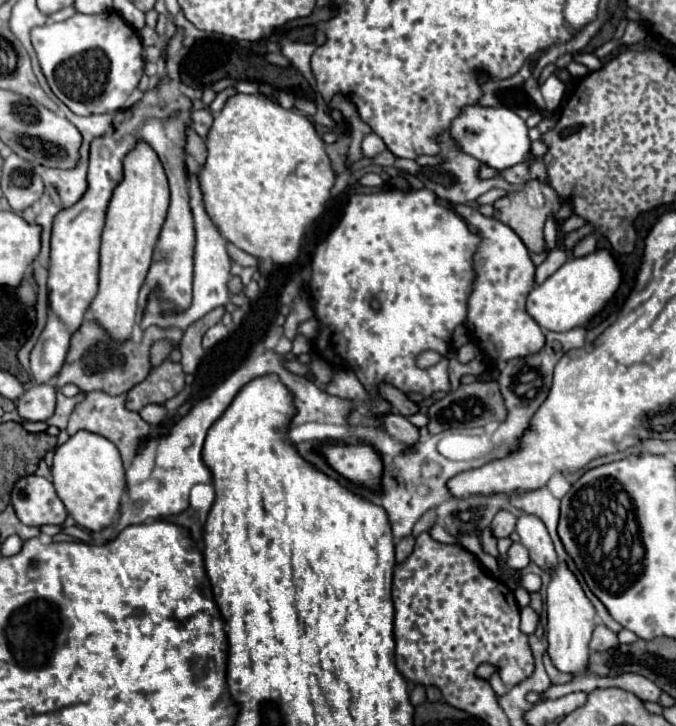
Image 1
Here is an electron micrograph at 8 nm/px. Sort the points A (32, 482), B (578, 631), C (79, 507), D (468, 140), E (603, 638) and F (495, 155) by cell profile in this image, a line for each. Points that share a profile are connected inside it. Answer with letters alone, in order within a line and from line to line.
A
B
C
D F
E

